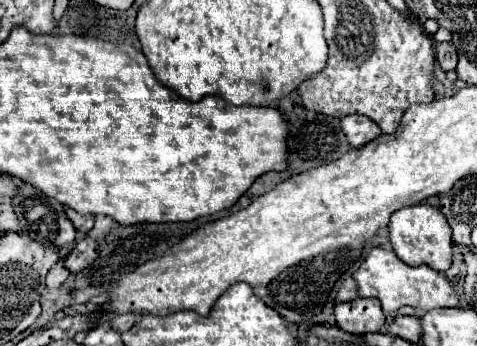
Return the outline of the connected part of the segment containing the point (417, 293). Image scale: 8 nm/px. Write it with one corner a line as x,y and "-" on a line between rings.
374,248
364,264
354,272
354,280
358,282
358,294
362,298
378,298
382,302
384,314
396,312
400,306
412,306
420,312
428,312
434,308
458,308
460,300
456,290
446,280
442,272
434,272
428,266
408,266
404,264
394,250

